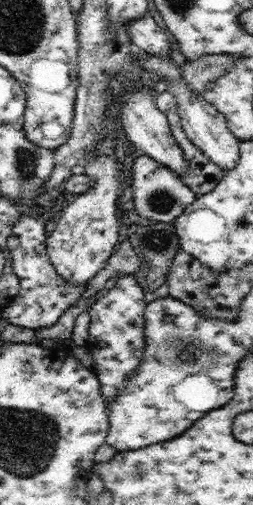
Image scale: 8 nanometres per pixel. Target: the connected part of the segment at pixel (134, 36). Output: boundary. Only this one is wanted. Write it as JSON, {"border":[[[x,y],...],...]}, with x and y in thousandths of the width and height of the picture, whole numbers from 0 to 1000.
{"border":[[[561,32],[545,40],[514,40],[486,53],[506,75],[542,93],[593,107],[640,107],[640,113],[676,111],[672,81],[656,61],[644,61],[593,32]]]}

